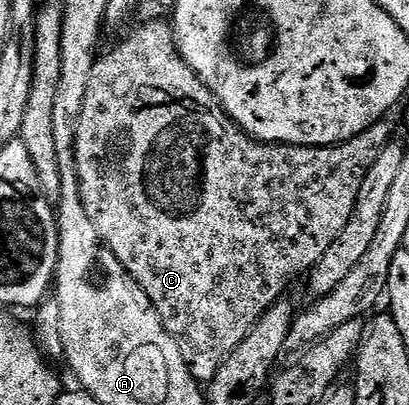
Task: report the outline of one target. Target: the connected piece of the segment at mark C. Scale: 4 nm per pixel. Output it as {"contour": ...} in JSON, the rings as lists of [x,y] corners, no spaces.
{"contour":[[[150,20],[147,24],[142,24],[115,52],[110,52],[103,55],[92,66],[92,74],[88,74],[88,91],[84,93],[84,110],[80,110],[80,126],[76,126],[76,146],[74,153],[76,154],[76,166],[78,167],[78,181],[80,182],[80,194],[84,202],[84,210],[88,210],[88,218],[92,218],[92,222],[96,226],[96,230],[100,234],[102,243],[110,249],[110,253],[121,262],[124,270],[131,276],[132,279],[144,290],[144,294],[148,294],[148,298],[152,302],[152,306],[160,314],[164,330],[168,330],[168,334],[180,346],[180,350],[184,353],[184,362],[188,366],[188,370],[194,376],[194,379],[199,382],[209,382],[212,378],[216,378],[216,370],[220,370],[220,366],[224,362],[224,358],[228,358],[228,354],[232,354],[232,350],[236,350],[236,346],[240,346],[240,342],[244,342],[244,338],[250,331],[253,330],[256,321],[270,309],[273,304],[279,303],[283,299],[282,296],[286,292],[286,287],[293,282],[297,276],[305,277],[311,268],[315,268],[320,262],[320,258],[324,258],[324,253],[328,251],[328,246],[332,246],[332,242],[336,242],[336,238],[340,234],[340,230],[344,230],[344,226],[348,226],[348,218],[352,218],[352,214],[356,210],[356,198],[360,194],[360,185],[364,183],[364,178],[368,174],[368,170],[372,170],[372,162],[376,162],[376,158],[380,158],[380,154],[386,145],[391,143],[390,128],[386,122],[379,122],[368,130],[364,130],[359,136],[353,136],[350,140],[345,140],[343,144],[327,144],[324,148],[306,148],[303,144],[263,144],[247,134],[241,126],[234,121],[229,113],[222,109],[222,103],[212,94],[212,90],[208,90],[206,81],[201,80],[197,74],[188,66],[188,62],[178,53],[178,43],[174,40],[174,29],[169,23],[166,24],[162,20]]]}

